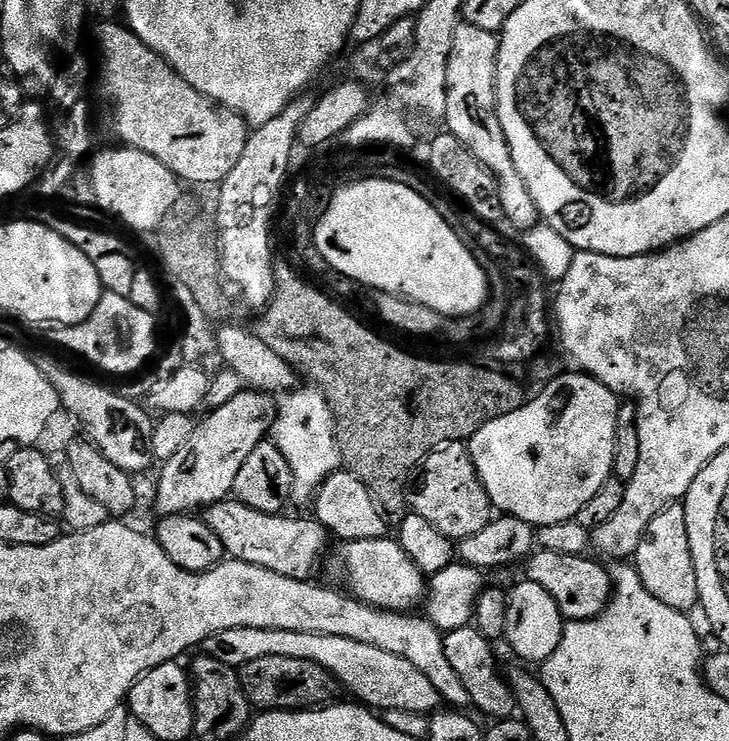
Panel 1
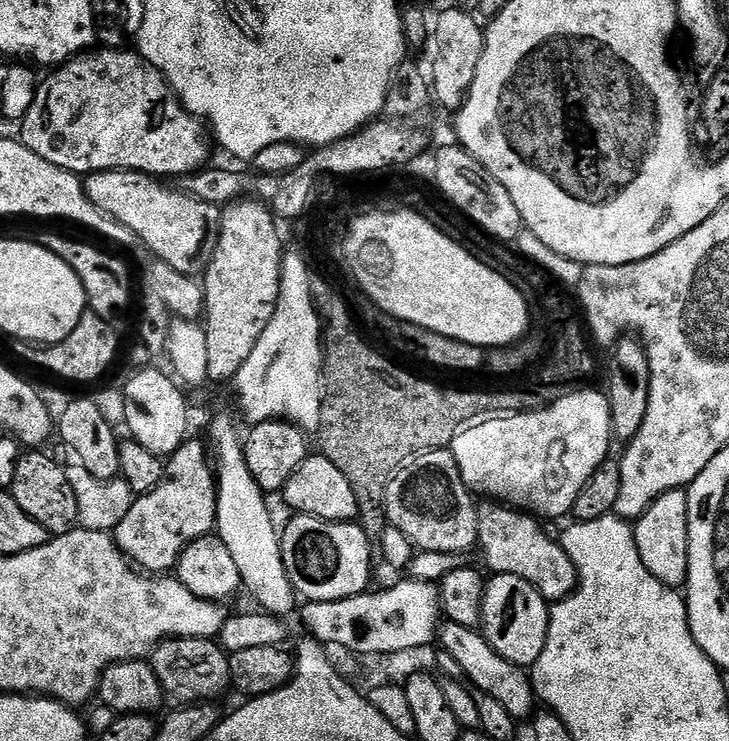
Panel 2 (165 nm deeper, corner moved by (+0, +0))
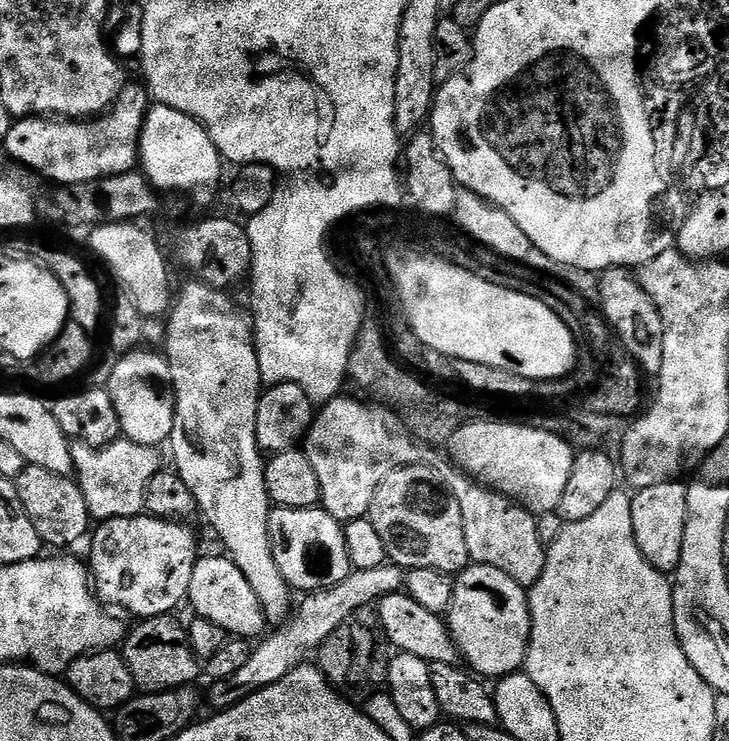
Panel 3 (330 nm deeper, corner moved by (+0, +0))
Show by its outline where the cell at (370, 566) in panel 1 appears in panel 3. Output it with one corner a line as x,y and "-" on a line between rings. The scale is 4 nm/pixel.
322,506
315,508
277,508
273,507
268,514
268,542
274,562
282,574
289,589
300,591
300,594
321,592
330,586
338,586
342,578
353,571
350,556
346,550
344,524
336,520

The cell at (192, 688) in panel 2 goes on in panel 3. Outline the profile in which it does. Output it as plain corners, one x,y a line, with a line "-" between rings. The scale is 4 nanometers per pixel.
175,615
150,616
139,621
136,629
125,635
122,655
137,689
145,692
165,692
171,688
187,688
195,685
196,675
202,672
201,661
197,660
188,645
185,625
176,621

